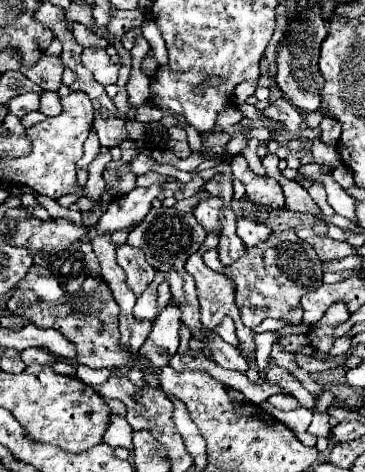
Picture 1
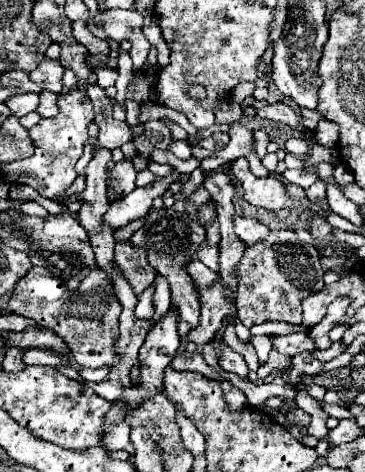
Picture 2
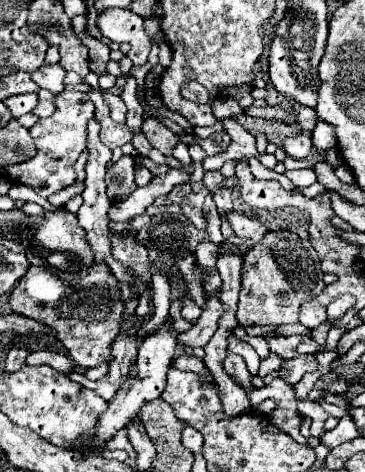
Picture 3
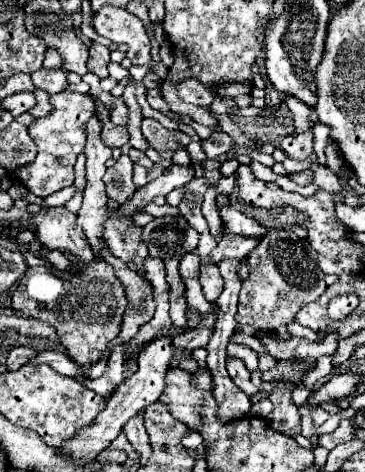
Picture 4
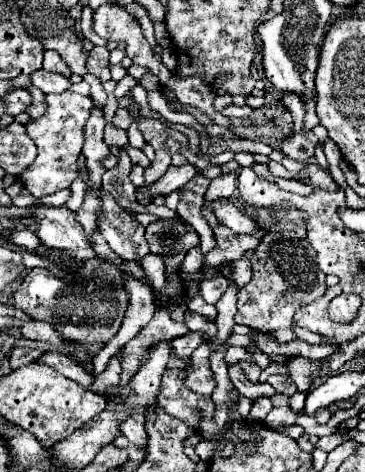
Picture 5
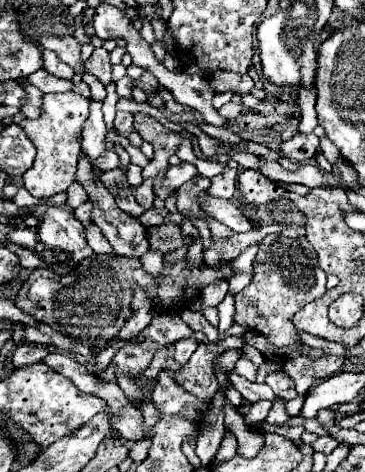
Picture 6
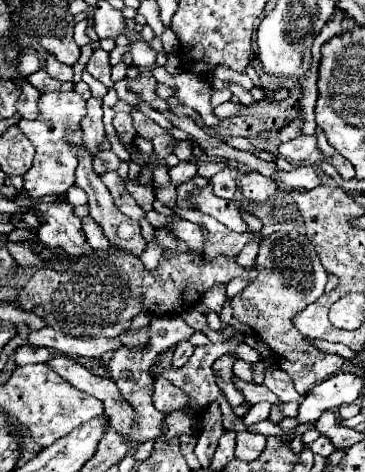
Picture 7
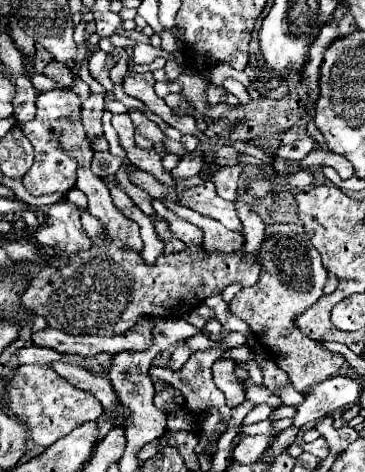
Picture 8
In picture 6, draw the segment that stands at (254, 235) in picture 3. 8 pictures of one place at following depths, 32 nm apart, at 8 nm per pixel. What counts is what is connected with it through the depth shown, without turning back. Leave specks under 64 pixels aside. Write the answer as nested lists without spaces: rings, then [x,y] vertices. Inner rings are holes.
[[[204,192],[200,198],[200,210],[206,212],[208,216],[216,218],[218,222],[226,224],[230,230],[234,232],[248,232],[252,230],[252,224],[246,220],[246,216],[240,212],[240,208],[236,208],[236,204],[232,200],[224,200],[224,198],[214,198],[208,192]]]

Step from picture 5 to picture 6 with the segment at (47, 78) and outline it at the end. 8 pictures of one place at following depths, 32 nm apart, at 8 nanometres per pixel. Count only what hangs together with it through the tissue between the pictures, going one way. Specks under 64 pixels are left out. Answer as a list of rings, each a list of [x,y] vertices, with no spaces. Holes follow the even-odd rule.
[[[46,70],[34,72],[34,74],[30,76],[30,82],[32,82],[36,88],[40,88],[44,94],[46,94],[46,92],[68,92],[68,90],[72,90],[72,86],[74,86],[70,80],[60,80],[60,78],[56,78],[56,76],[48,74]]]

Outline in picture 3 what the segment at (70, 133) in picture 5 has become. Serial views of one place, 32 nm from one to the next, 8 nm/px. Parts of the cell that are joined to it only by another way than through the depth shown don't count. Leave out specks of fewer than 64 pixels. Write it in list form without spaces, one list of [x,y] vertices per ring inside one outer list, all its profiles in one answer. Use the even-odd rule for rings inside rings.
[[[64,90],[54,96],[54,104],[56,104],[56,112],[48,118],[40,118],[30,128],[30,136],[34,138],[38,154],[24,164],[4,168],[8,180],[34,188],[34,192],[40,194],[42,198],[48,198],[54,192],[74,184],[74,180],[76,180],[74,162],[86,148],[86,124],[90,118],[94,118],[94,104],[92,104],[90,96],[84,92]]]

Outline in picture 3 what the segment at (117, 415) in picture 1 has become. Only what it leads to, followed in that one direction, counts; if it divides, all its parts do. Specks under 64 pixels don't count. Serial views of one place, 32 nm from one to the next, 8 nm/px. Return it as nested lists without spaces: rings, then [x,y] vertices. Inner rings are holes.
[[[126,428],[118,430],[118,434],[116,434],[112,440],[108,440],[106,448],[108,448],[108,450],[126,450],[126,452],[132,452],[134,448],[132,448],[132,444],[130,444],[130,440],[128,440]]]

